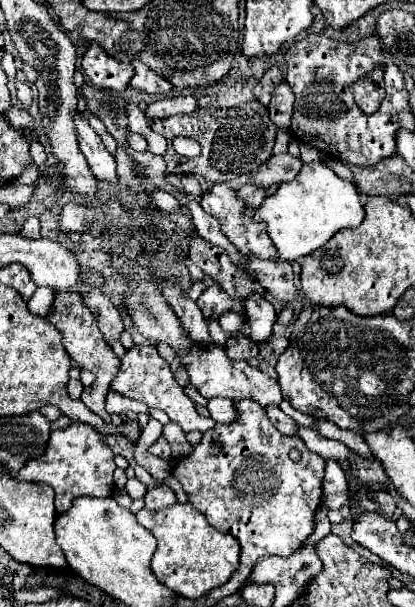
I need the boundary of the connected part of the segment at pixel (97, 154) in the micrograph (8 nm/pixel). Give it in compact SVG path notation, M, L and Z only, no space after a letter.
M75 114L77 124L77 136L79 136L79 148L85 154L91 172L109 184L117 184L117 172L115 172L115 158L107 152L101 138L95 134L95 130L89 126L87 118L83 120L81 114Z

